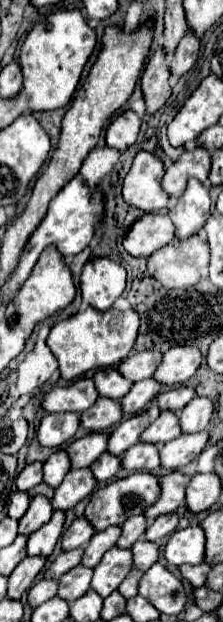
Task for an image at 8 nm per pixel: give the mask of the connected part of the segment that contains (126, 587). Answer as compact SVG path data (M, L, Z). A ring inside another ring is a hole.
M133 569L133 571L127 575L127 579L119 585L121 595L123 595L123 597L127 597L127 599L135 597L135 595L137 595L137 591L139 591L139 581L141 581L141 577L143 577L143 571Z

